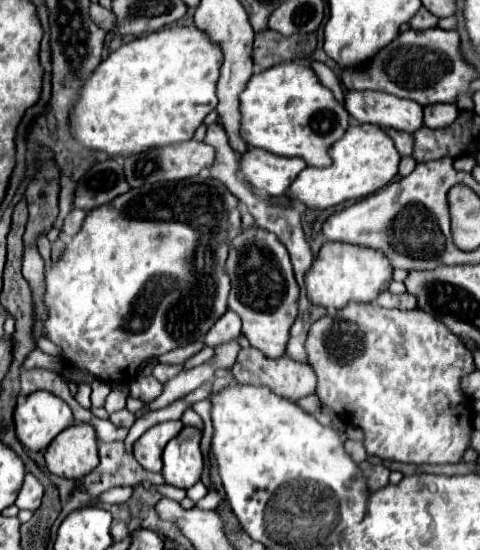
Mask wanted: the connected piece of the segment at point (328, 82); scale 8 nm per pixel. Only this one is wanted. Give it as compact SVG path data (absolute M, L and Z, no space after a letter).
M313 63L311 67L313 67L313 71L317 73L321 85L325 85L327 89L331 89L333 97L343 105L343 89L341 89L341 83L339 83L337 75L335 75L327 65L323 65L323 63Z

